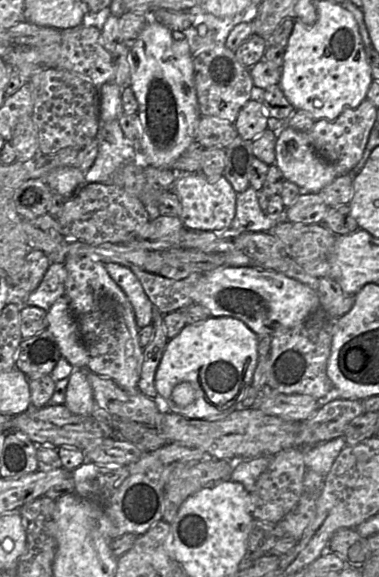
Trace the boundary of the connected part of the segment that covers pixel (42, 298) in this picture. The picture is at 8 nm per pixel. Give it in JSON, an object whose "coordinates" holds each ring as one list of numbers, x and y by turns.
{"coordinates":[[52,262,39,286,29,295,25,305,48,311,53,303,65,295,67,271,64,263]]}

